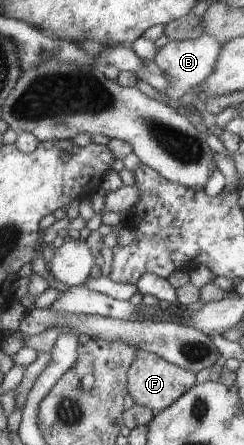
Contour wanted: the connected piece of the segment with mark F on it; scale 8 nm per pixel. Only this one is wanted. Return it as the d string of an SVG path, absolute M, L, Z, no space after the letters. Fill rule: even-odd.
M140 349L136 354L134 364L128 371L128 392L134 403L147 406L152 408L154 412L160 413L172 406L174 402L179 401L188 390L194 388L194 385L196 385L196 373L171 364L157 354Z

